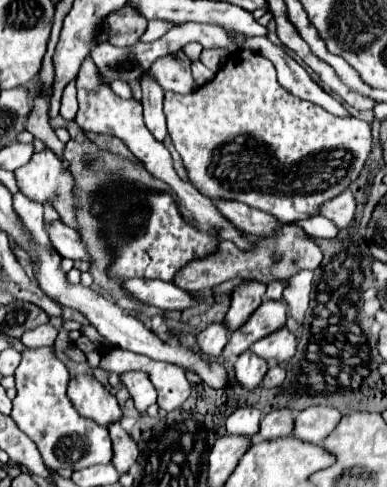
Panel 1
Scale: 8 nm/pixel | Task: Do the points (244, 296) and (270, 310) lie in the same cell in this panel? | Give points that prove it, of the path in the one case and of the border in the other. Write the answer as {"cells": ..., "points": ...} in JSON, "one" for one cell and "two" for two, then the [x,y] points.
{"cells":"two","points":[[232,332],[239,329],[265,299]]}

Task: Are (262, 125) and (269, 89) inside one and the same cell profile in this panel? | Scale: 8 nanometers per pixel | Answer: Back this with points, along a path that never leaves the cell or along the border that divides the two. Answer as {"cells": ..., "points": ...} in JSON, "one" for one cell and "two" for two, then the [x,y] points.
{"cells":"one","points":[[263,125]]}

